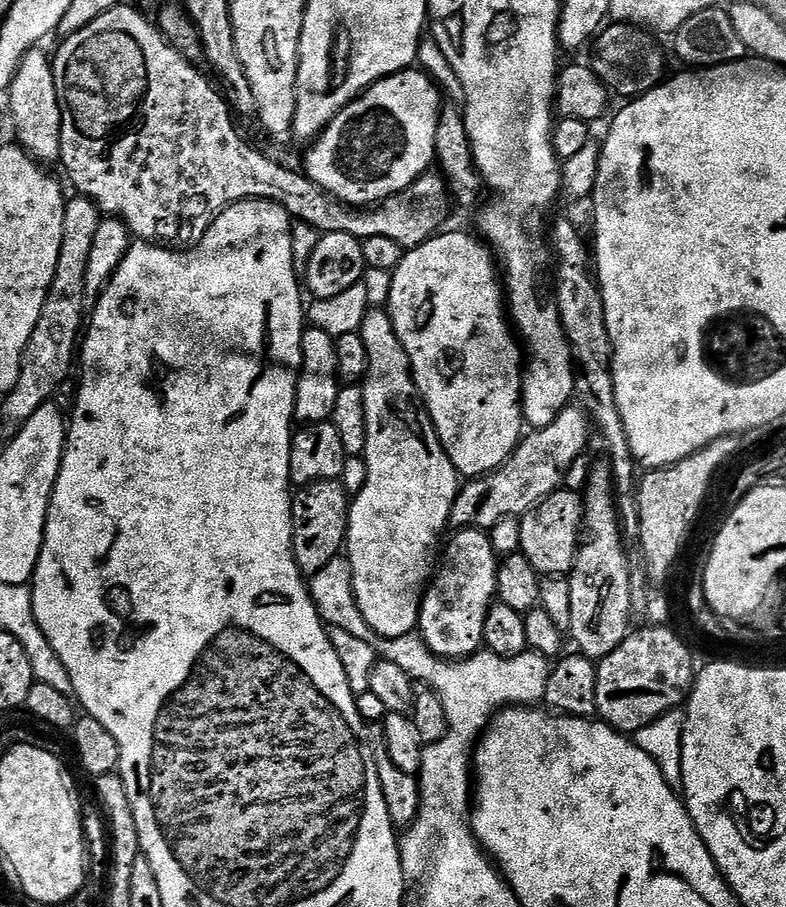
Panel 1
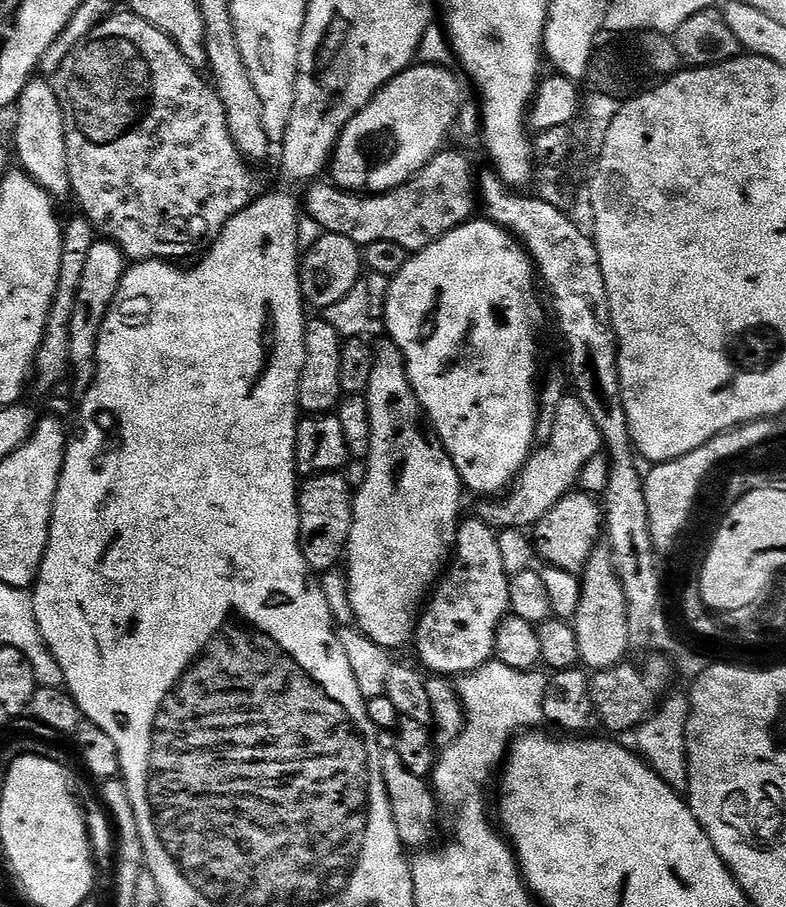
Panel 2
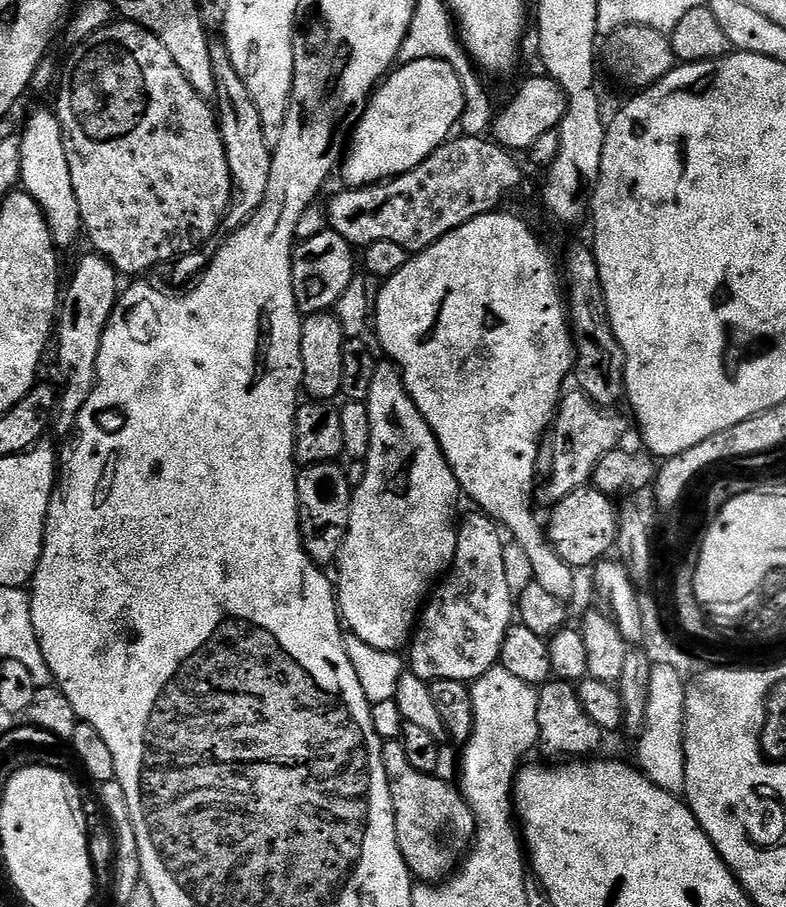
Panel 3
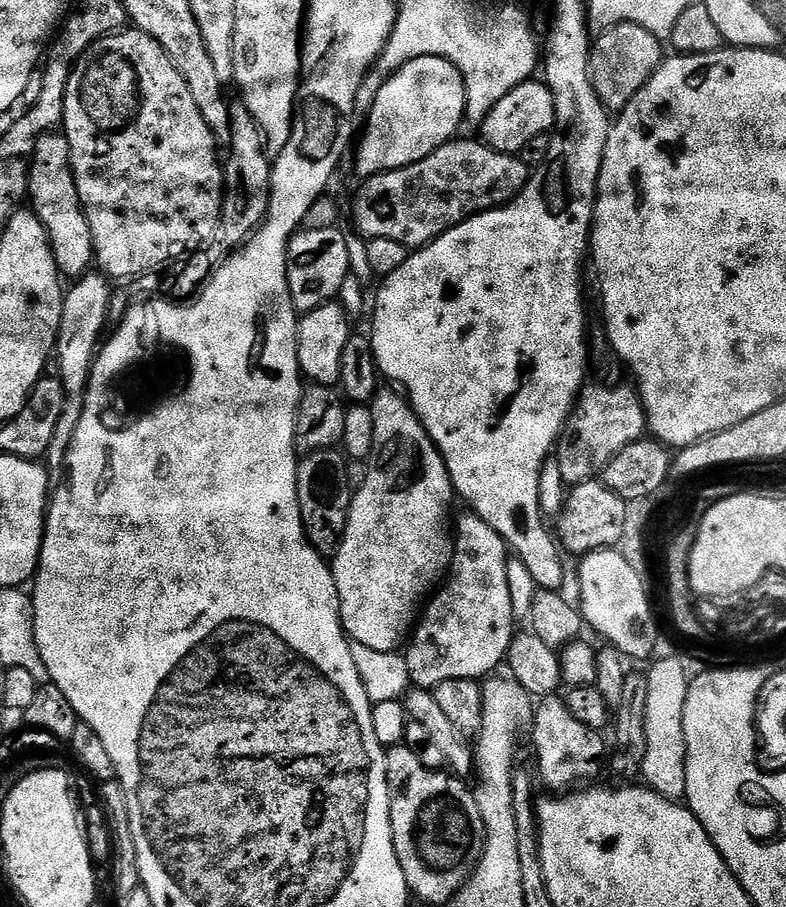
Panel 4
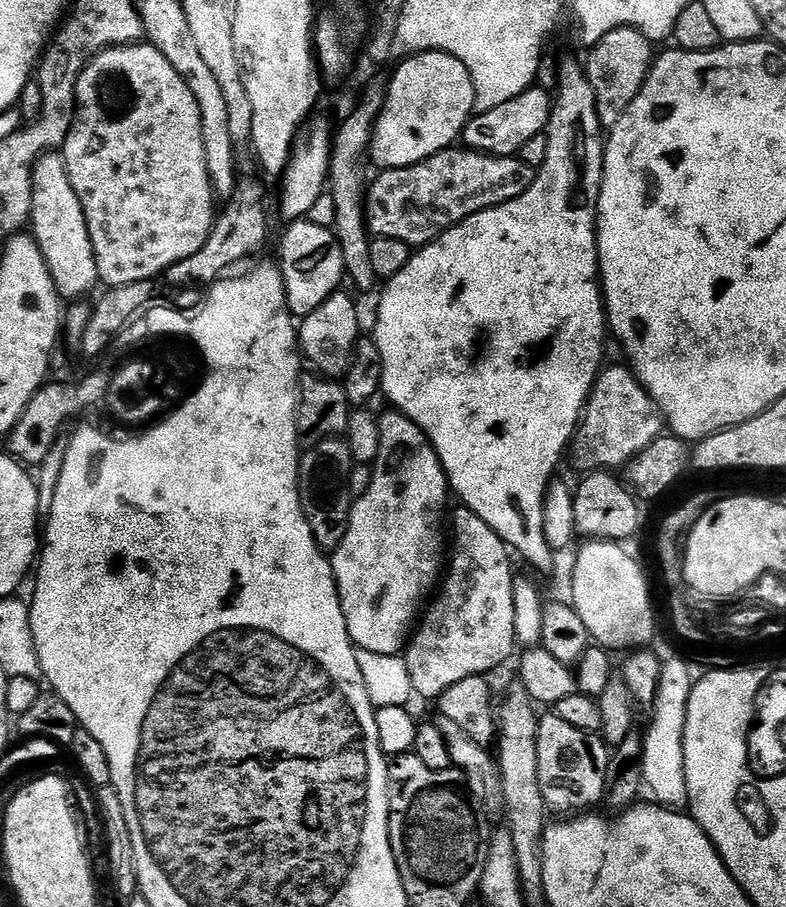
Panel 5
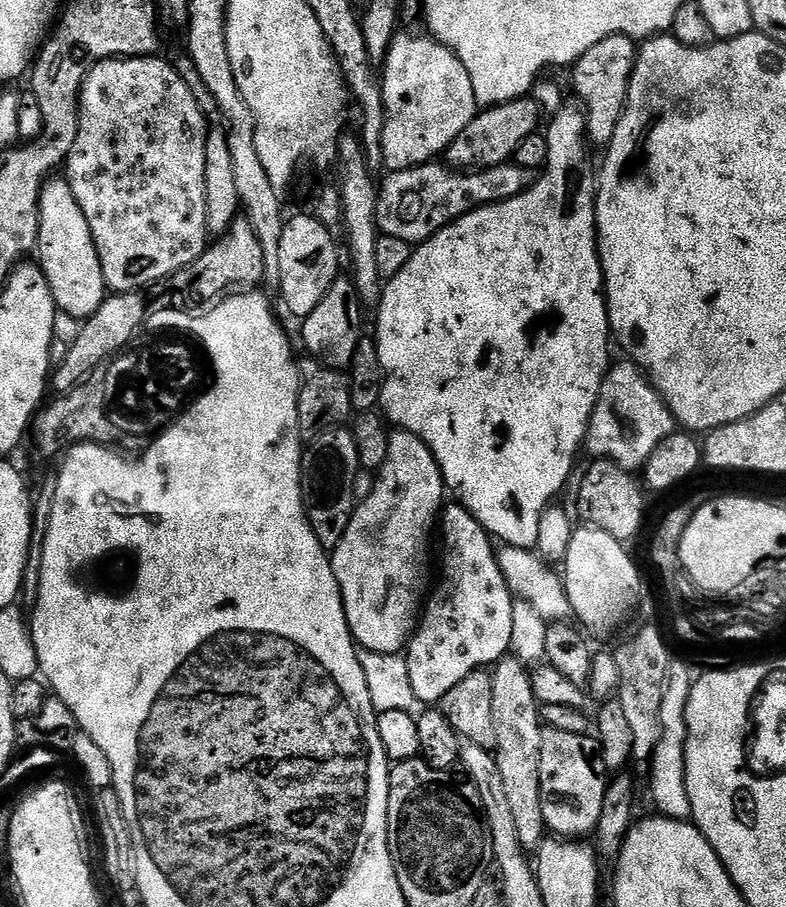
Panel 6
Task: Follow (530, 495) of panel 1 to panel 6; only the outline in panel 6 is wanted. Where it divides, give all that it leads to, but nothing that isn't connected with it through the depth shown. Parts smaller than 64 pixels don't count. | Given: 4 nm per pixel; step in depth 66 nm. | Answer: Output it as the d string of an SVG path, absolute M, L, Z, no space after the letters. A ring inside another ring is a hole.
M631 362L613 363L604 375L600 400L588 423L583 447L592 458L609 460L633 474L643 469L658 444L674 431L672 412L659 392L652 387L649 377L643 375Z

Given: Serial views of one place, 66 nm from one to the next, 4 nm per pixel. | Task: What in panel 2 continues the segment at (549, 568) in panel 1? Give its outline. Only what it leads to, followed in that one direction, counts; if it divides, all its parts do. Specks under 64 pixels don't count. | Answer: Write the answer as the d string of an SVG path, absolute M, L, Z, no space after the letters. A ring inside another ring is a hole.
M573 490L563 496L531 529L530 535L534 541L536 555L545 565L561 568L573 574L583 573L588 559L596 551L602 540L602 508L595 495ZM601 536L601 540L600 540ZM600 540L600 541L599 541Z

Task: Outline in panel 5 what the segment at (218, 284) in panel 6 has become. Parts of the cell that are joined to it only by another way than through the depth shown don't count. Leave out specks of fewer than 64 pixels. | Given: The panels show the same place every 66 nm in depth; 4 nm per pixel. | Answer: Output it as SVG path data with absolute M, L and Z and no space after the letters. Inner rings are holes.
M237 179L236 187L231 194L223 201L224 209L220 208L218 215L215 217L212 225L212 232L206 238L206 242L202 246L202 250L198 250L198 254L194 254L190 258L186 258L182 262L178 262L174 266L170 266L165 270L162 277L163 283L168 283L169 289L183 289L185 286L208 286L213 282L221 279L225 275L227 268L232 268L235 264L243 262L247 256L252 256L264 244L267 238L267 226L264 218L264 204L262 202L262 192L260 184L256 180Z

